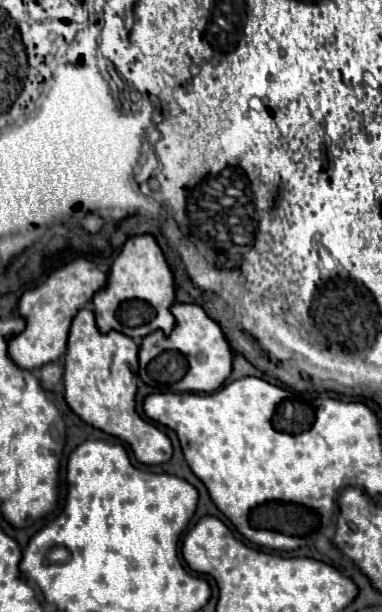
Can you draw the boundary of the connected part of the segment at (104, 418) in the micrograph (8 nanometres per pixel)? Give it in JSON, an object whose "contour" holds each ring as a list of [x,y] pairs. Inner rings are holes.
{"contour":[[[81,309],[73,319],[65,353],[65,401],[89,425],[127,441],[137,461],[159,465],[173,457],[173,445],[167,433],[141,419],[135,409],[137,373],[133,365],[139,365],[137,353],[139,345],[131,337],[117,331],[101,333],[95,323],[95,313]]]}

